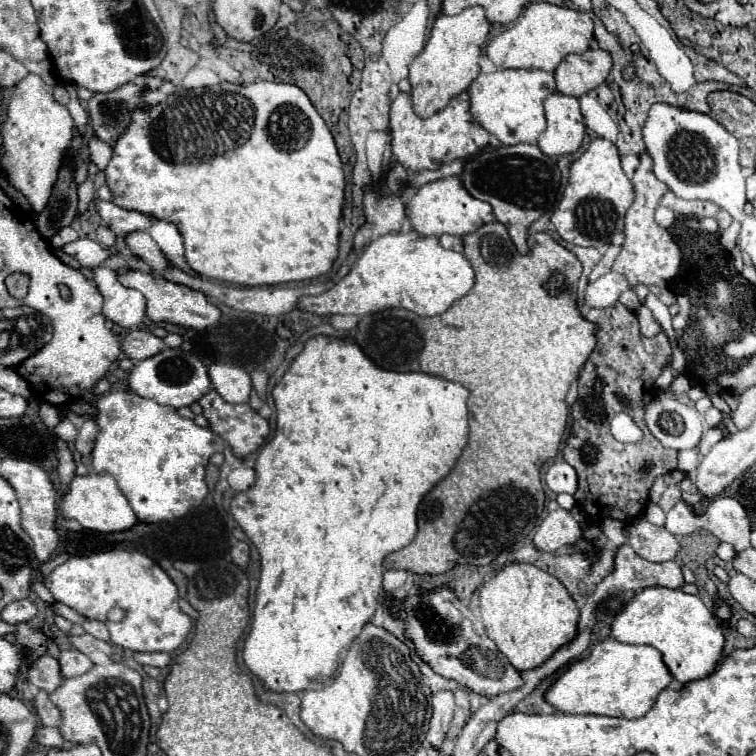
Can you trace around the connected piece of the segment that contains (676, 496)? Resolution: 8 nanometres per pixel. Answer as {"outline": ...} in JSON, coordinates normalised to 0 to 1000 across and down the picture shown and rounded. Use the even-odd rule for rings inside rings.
{"outline":[[[890,640],[890,643],[885,643],[885,646],[880,648],[872,669],[874,669],[880,677],[885,677],[898,661],[901,661],[901,646],[898,646],[898,640]]]}

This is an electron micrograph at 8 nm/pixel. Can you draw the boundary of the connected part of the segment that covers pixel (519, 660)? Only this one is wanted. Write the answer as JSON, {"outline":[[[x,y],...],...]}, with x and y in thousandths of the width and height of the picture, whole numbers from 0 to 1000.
{"outline":[[[673,746],[634,780],[636,812],[647,844],[692,889],[716,881],[763,841],[766,804],[750,778],[726,757],[702,746]]]}

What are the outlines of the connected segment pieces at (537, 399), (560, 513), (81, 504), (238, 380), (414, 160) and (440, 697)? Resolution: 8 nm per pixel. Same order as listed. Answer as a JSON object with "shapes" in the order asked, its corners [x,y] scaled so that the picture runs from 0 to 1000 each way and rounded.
{"shapes":[[[[649,294],[649,296],[639,296],[634,304],[612,312],[612,323],[615,323],[615,331],[612,336],[618,336],[618,344],[623,347],[623,352],[628,352],[628,378],[626,384],[610,394],[607,399],[602,399],[586,418],[573,418],[573,421],[557,421],[541,410],[530,410],[530,407],[517,407],[517,410],[507,410],[507,413],[499,413],[499,415],[491,415],[491,418],[483,418],[478,426],[475,426],[475,437],[470,442],[470,452],[480,460],[480,466],[493,474],[501,484],[512,487],[512,489],[528,489],[528,492],[565,492],[565,495],[581,495],[591,503],[599,503],[599,505],[607,505],[612,511],[618,511],[618,516],[623,516],[623,526],[618,532],[620,537],[620,545],[623,545],[623,553],[620,553],[620,563],[623,563],[623,571],[620,571],[620,585],[610,601],[610,606],[604,608],[602,619],[597,622],[594,630],[589,630],[557,664],[554,669],[554,704],[549,709],[549,714],[515,733],[509,738],[509,751],[533,751],[533,754],[541,754],[541,757],[549,757],[549,759],[586,759],[586,757],[594,757],[599,749],[607,749],[607,746],[628,746],[628,749],[642,749],[647,743],[652,743],[657,738],[657,733],[668,730],[668,728],[679,728],[679,725],[687,725],[692,722],[705,698],[710,698],[710,685],[716,683],[718,672],[721,672],[721,652],[716,642],[716,616],[726,608],[726,606],[734,606],[737,598],[739,598],[739,585],[750,565],[750,556],[753,552],[753,542],[750,532],[747,532],[747,524],[750,524],[750,516],[755,511],[758,503],[763,503],[771,481],[776,479],[779,468],[784,466],[787,460],[787,452],[790,452],[790,431],[779,423],[774,423],[763,407],[763,389],[755,384],[766,365],[769,365],[769,347],[763,344],[763,339],[758,333],[753,333],[750,328],[745,328],[737,317],[731,317],[724,307],[710,307],[710,310],[702,310],[700,315],[700,325],[702,325],[702,333],[700,336],[687,336],[679,317],[673,315],[673,307],[671,307],[671,299],[663,296],[663,294]]],[[[737,672],[726,677],[705,712],[712,728],[731,730],[739,724],[761,720],[769,709],[769,696],[761,690],[750,675]]],[[[144,627],[99,630],[91,643],[91,653],[83,656],[81,677],[86,685],[99,685],[110,698],[126,704],[160,704],[160,701],[171,701],[181,690],[176,672],[171,669],[168,659],[157,648],[152,632]]],[[[282,481],[276,487],[276,500],[295,529],[306,534],[329,532],[333,505],[329,495],[321,487],[306,484],[306,481]]],[[[618,119],[604,124],[589,146],[583,146],[567,156],[554,156],[544,140],[544,124],[528,122],[517,138],[515,172],[520,177],[520,188],[517,188],[520,212],[533,217],[544,228],[575,225],[583,217],[628,204],[631,198],[636,198],[639,193],[644,193],[649,188],[649,177],[636,164],[631,164],[620,148]]],[[[583,913],[573,918],[573,950],[565,966],[565,981],[573,987],[583,987],[589,979],[589,971],[594,966],[597,950],[602,939],[602,923],[597,913]]]]}

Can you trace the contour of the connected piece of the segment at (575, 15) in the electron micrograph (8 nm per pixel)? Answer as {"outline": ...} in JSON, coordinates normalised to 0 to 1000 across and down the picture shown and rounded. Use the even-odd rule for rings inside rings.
{"outline":[[[705,3],[676,37],[655,48],[644,61],[647,79],[660,90],[716,90],[734,95],[750,71],[771,71],[784,53],[784,26],[779,16],[766,16],[750,8]]]}

